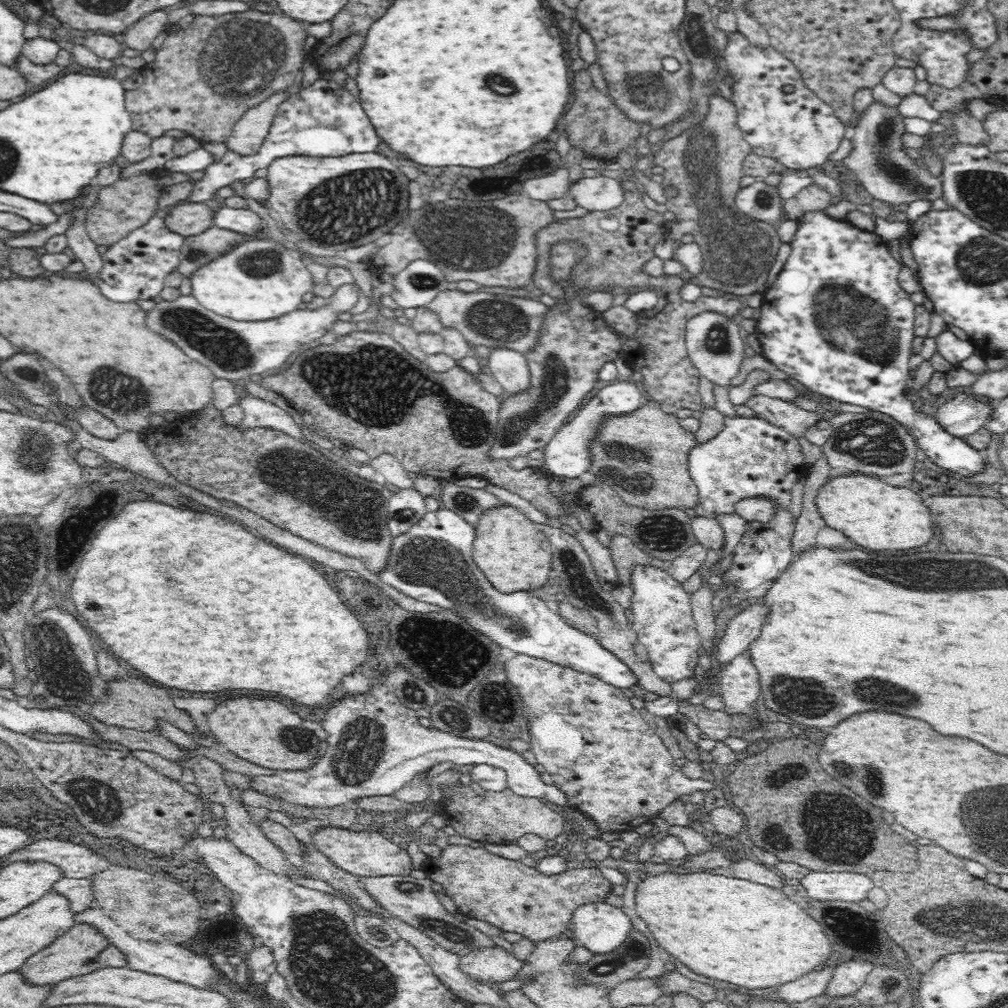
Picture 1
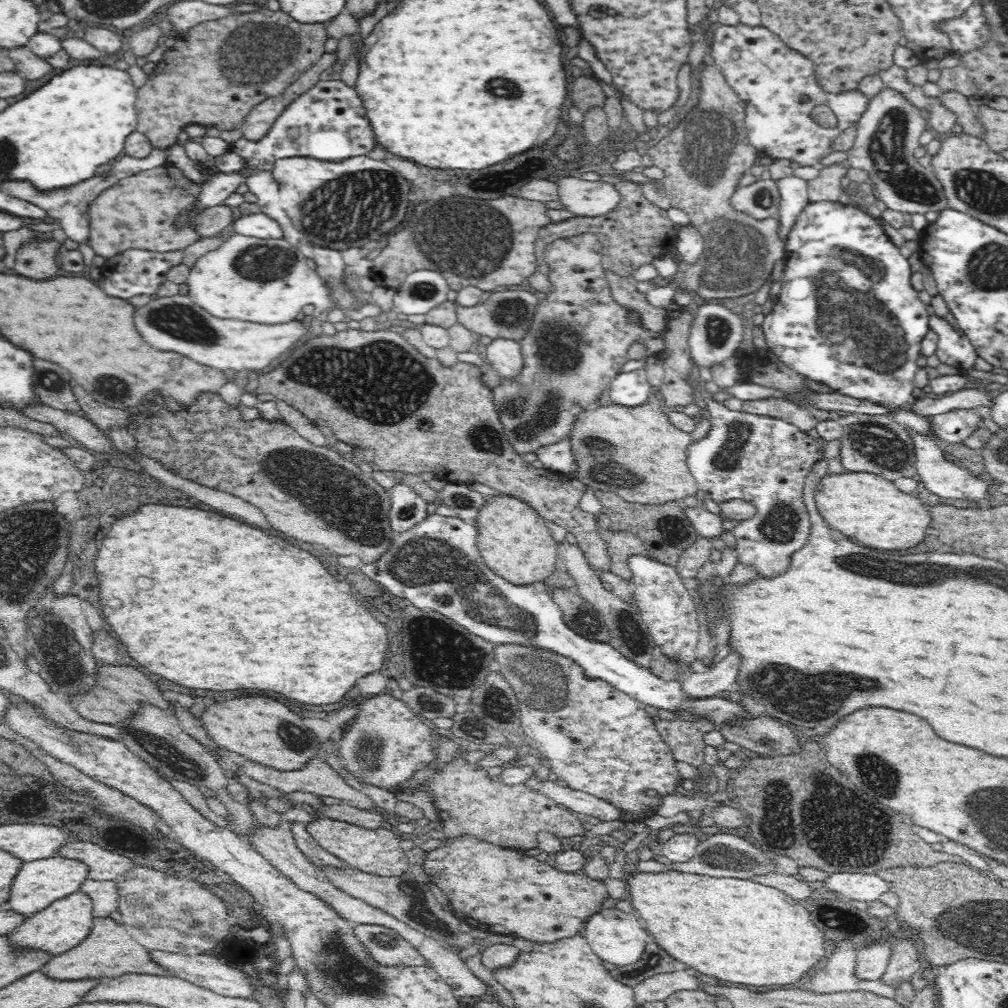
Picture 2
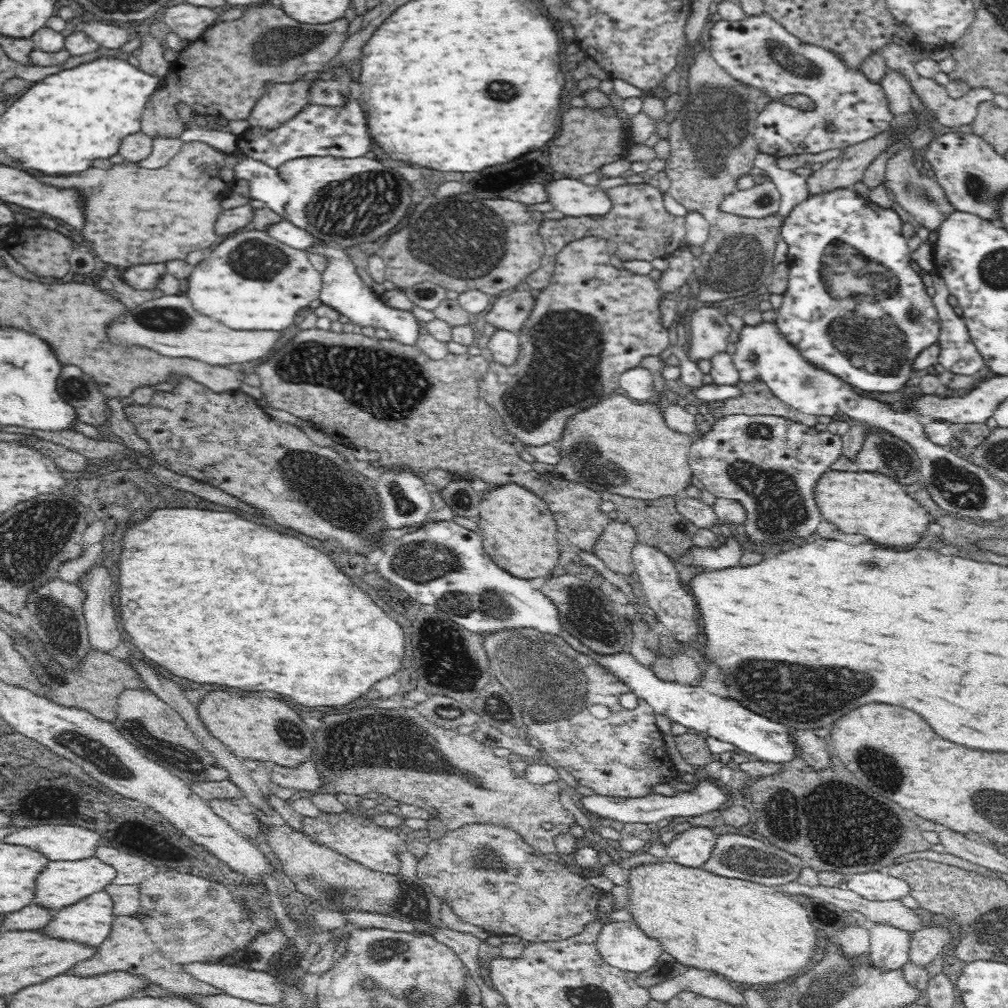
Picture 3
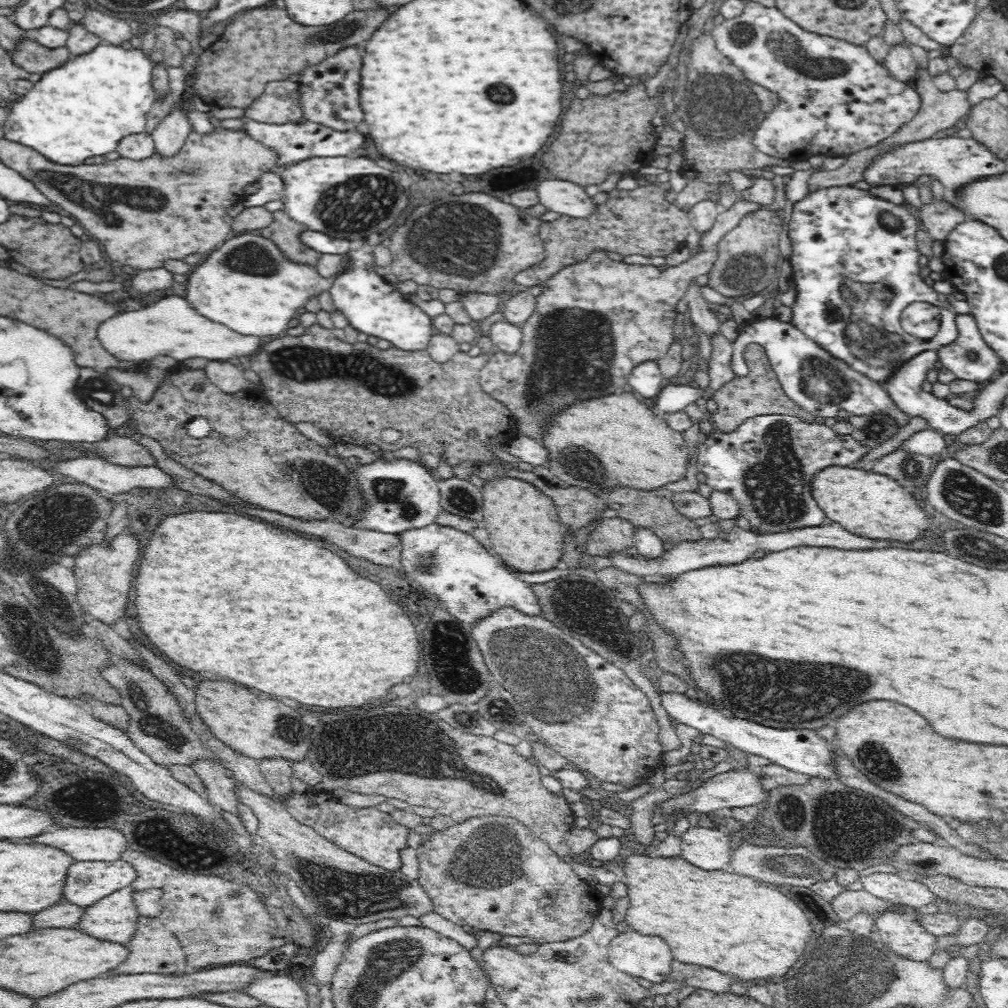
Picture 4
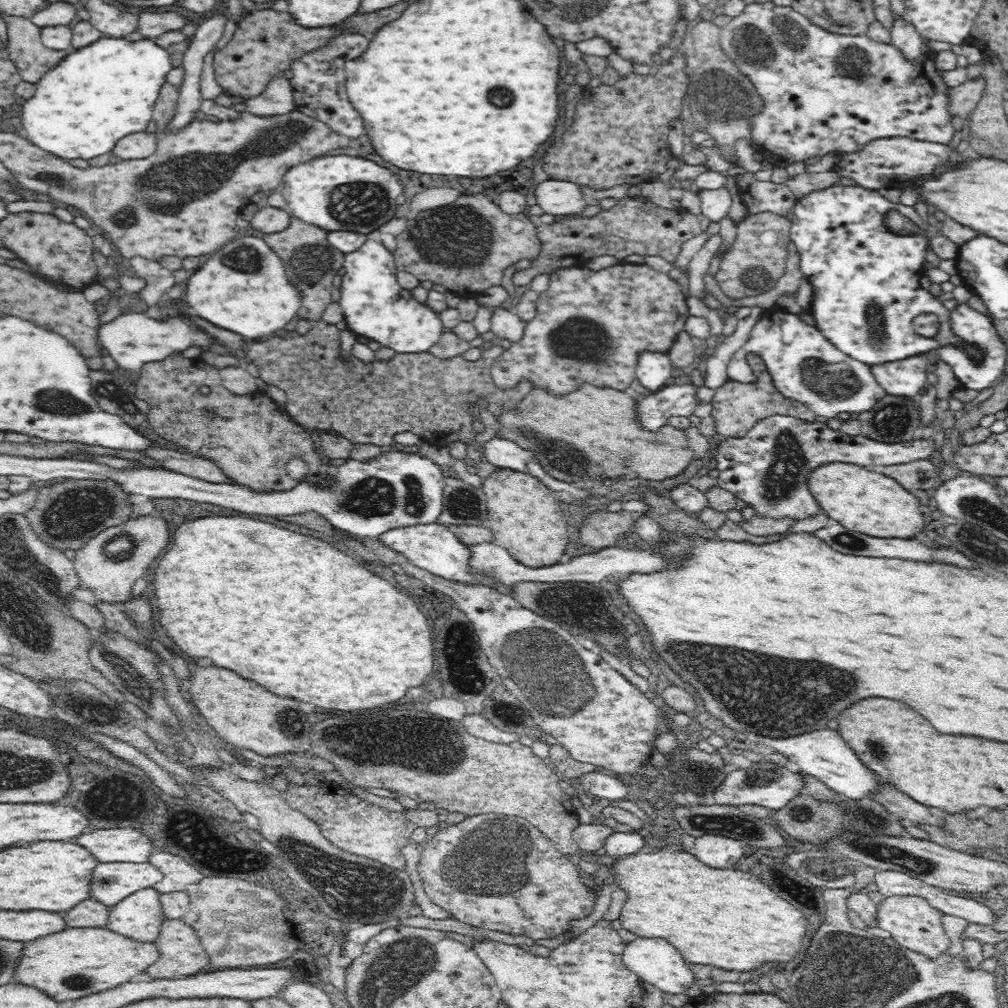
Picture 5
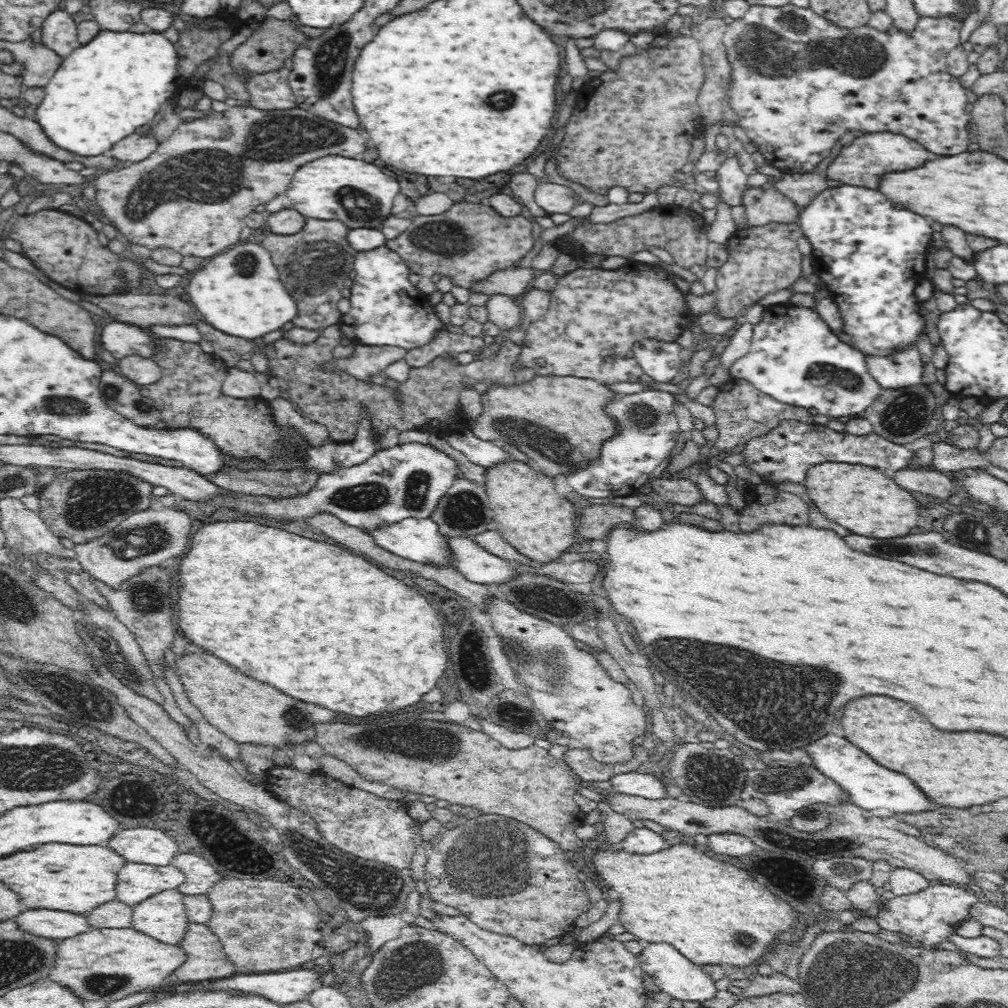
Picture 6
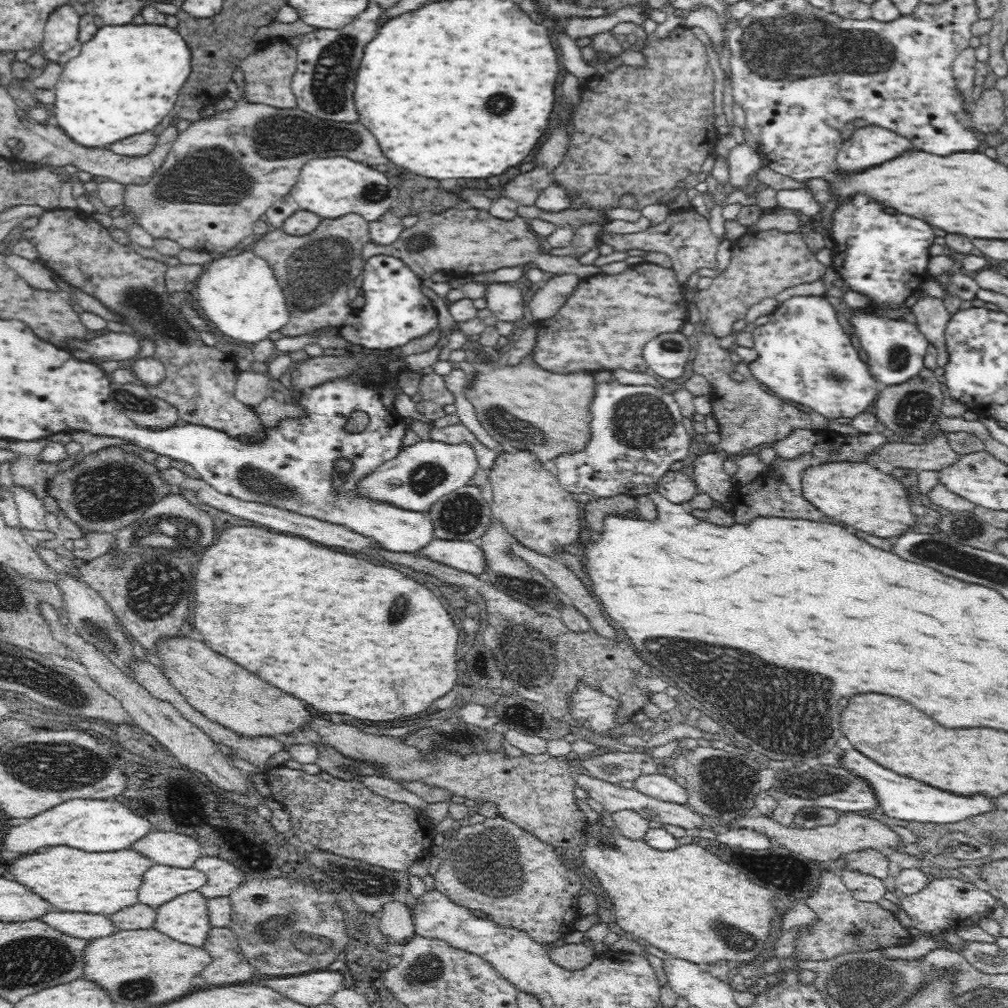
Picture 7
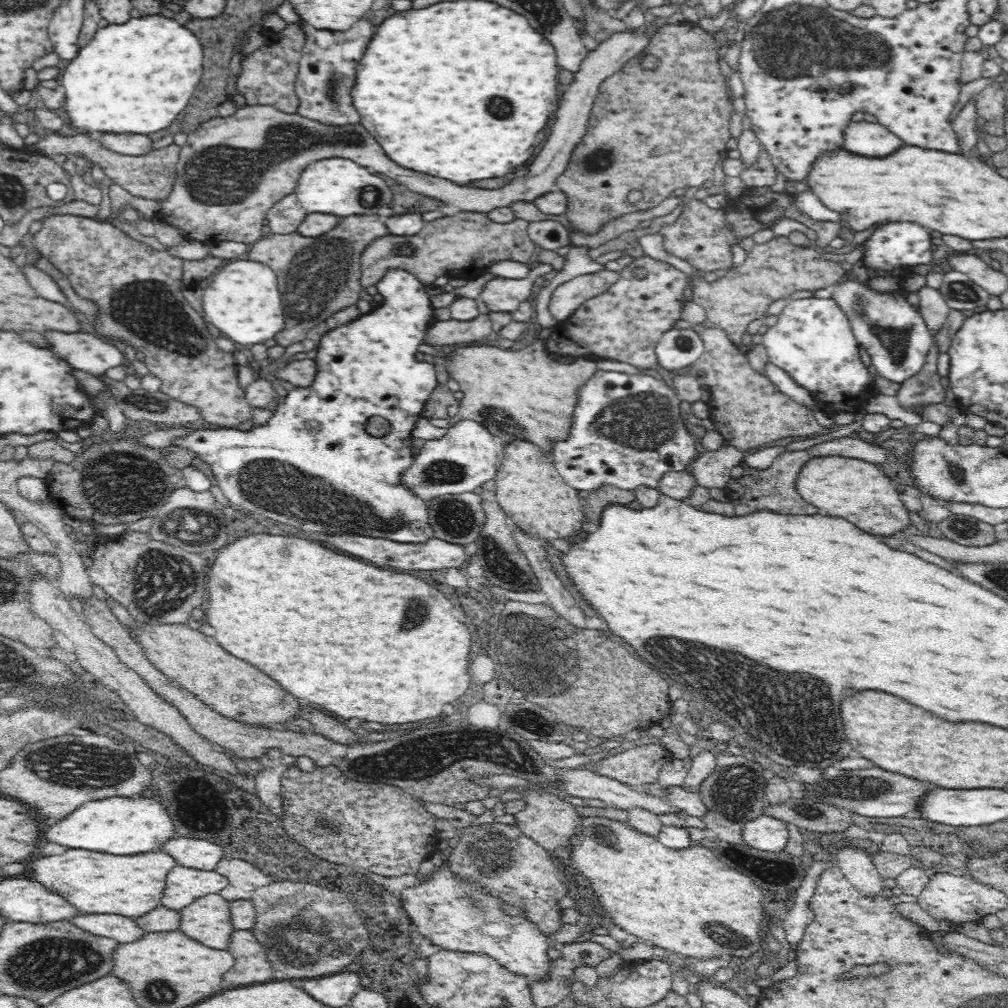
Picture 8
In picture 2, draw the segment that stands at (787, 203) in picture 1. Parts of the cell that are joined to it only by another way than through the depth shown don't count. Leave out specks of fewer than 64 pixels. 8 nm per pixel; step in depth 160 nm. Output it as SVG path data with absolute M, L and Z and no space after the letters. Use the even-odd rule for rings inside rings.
M844 163L819 167L818 180L808 182L806 202L832 202L842 199L843 178L847 169Z

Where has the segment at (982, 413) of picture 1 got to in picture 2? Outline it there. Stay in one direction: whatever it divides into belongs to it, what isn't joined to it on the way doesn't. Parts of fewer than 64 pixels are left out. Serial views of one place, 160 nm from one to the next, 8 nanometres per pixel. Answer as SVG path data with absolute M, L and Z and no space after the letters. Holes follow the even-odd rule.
M954 408L931 417L937 438L946 442L963 443L979 426L984 418L970 408Z

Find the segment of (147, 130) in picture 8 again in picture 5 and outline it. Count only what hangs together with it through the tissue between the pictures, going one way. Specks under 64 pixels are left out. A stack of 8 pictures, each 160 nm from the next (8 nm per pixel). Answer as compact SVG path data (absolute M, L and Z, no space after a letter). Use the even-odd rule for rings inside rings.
M104 36L65 56L35 83L34 96L22 104L21 136L34 146L64 160L90 160L102 156L110 152L120 138L132 132L140 132L148 126L152 120L152 106L158 96L158 88L173 67L167 50L153 40L127 41L124 38Z

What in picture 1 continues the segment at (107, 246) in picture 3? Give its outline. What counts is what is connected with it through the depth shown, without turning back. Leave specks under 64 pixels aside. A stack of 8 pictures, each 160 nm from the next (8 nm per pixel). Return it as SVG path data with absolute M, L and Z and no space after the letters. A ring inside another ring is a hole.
M128 175L126 179L118 179L113 184L102 187L97 202L85 213L84 229L90 239L97 245L109 246L128 234L128 231L142 226L142 223L155 214L155 203L160 190L156 189L154 178L155 176L150 175Z

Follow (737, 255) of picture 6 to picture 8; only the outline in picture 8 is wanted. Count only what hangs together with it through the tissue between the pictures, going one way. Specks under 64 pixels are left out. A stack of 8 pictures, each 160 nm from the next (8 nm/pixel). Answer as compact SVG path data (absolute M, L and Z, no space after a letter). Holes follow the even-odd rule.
M775 234L768 242L755 243L750 252L746 253L746 258L742 258L742 262L738 261L738 266L730 267L724 276L714 282L708 283L701 276L699 278L690 276L690 284L693 289L693 301L706 309L708 325L722 330L728 341L739 346L747 325L752 320L760 319L763 311L774 300L789 299L789 295L796 290L826 289L843 276L843 271L838 262L827 261L806 243L792 244L787 236Z

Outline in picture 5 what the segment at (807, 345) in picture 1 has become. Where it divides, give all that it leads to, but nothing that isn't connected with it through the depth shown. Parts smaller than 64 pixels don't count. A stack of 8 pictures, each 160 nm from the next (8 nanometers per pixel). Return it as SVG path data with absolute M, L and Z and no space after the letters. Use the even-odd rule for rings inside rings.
M834 185L827 189L817 190L798 198L796 204L791 208L789 215L787 215L790 221L790 228L788 228L788 233L790 233L790 239L794 242L798 251L798 256L800 256L800 272L804 274L804 279L810 282L812 286L812 300L810 300L810 316L812 316L812 322L814 322L814 328L818 330L819 334L822 334L822 337L832 346L836 346L835 349L838 351L842 350L844 354L854 358L858 362L874 368L876 365L881 365L884 363L894 363L900 362L906 358L910 359L911 357L917 355L928 354L931 350L938 350L944 348L944 346L952 346L956 350L960 350L968 359L972 361L974 365L979 365L984 359L984 352L975 346L973 343L958 337L954 333L954 329L951 326L951 310L948 310L946 306L938 299L938 297L931 294L928 290L922 288L920 285L920 277L924 275L921 271L922 264L925 262L924 255L925 249L928 244L928 240L922 234L918 234L920 228L924 229L924 220L910 208L901 203L892 203L878 194L878 191L864 188L860 185L855 186L844 186L844 185ZM924 312L934 312L936 315L940 316L942 319L942 326L938 336L936 338L921 338L920 336L915 336L914 332L910 329L909 320L912 319L915 315Z

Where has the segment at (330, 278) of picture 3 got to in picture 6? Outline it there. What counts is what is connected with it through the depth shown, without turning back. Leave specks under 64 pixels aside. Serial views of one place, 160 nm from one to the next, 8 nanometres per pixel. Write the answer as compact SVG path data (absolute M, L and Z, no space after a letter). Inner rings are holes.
M386 243L372 248L372 250L355 251L355 258L352 260L354 278L350 282L350 310L339 319L339 326L342 333L349 339L360 342L361 345L394 346L405 351L418 349L434 342L442 331L446 331L444 322L435 314L434 305L429 297L421 293L408 281L408 270L402 262L401 255L392 250Z

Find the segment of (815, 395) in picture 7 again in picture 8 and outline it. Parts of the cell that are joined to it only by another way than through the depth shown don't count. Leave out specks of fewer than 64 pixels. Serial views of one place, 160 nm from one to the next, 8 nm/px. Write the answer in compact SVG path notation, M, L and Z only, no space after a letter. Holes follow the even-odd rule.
M832 297L787 299L786 305L774 326L762 334L762 346L766 349L768 362L784 370L800 388L812 394L822 404L822 410L828 414L841 412L856 414L864 407L866 396L871 395L872 374L859 356L859 343L851 332L849 320L840 305Z

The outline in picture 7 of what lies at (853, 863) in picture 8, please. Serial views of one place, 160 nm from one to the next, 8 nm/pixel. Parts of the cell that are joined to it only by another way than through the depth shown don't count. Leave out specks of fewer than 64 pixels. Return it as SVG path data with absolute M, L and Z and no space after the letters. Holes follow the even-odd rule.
M843 871L841 882L852 893L852 897L860 902L876 903L887 892L880 879L867 876L863 872Z

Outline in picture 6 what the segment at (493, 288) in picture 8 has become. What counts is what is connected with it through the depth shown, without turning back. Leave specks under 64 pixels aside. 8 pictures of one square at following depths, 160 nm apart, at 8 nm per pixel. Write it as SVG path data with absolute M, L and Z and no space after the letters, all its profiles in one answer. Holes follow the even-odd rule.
M491 295L485 306L487 319L499 330L509 332L516 330L522 324L522 312L511 297Z

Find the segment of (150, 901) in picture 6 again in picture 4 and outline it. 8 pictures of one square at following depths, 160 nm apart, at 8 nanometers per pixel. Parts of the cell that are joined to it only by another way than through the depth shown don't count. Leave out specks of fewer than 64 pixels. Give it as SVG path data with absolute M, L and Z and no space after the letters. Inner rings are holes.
M122 887L106 896L100 898L90 904L90 906L84 906L78 920L72 924L72 929L78 930L78 932L90 936L100 942L112 942L116 944L124 944L130 938L132 930L134 930L134 920L139 914L134 909L134 903L132 903L132 895L130 892L132 887Z

